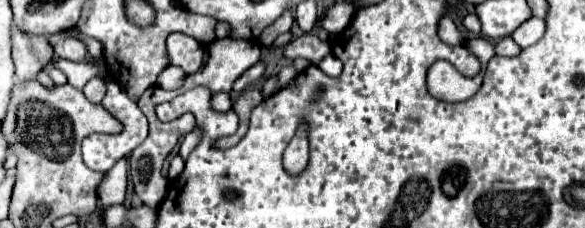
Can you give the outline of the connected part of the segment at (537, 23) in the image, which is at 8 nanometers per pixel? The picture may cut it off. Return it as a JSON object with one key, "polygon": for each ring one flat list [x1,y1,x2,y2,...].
{"polygon":[[532,17,532,19,528,19,520,29,514,31,512,39,514,39,520,47,530,47,530,45,534,45,538,39,542,39,544,33,546,33,546,23,544,23,544,19]]}

